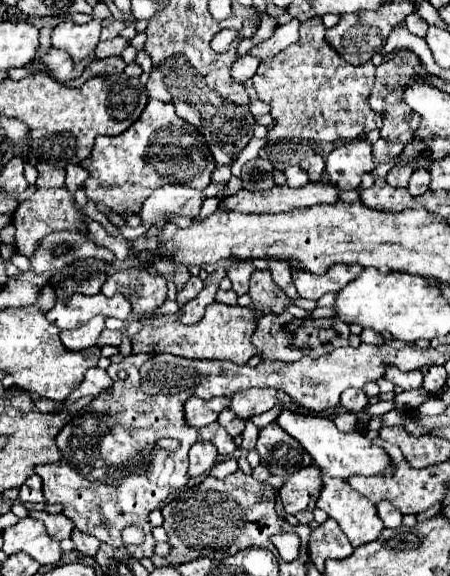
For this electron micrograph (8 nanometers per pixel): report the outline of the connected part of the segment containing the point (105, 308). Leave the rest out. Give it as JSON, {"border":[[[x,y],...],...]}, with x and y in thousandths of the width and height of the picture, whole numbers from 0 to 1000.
{"border":[[[162,510],[144,517],[127,517],[122,531],[104,538],[104,556],[127,569],[176,569],[176,563],[193,563],[207,549],[251,549],[264,556],[282,556],[291,545],[291,528],[269,510],[238,517],[233,510],[189,514]]]}

